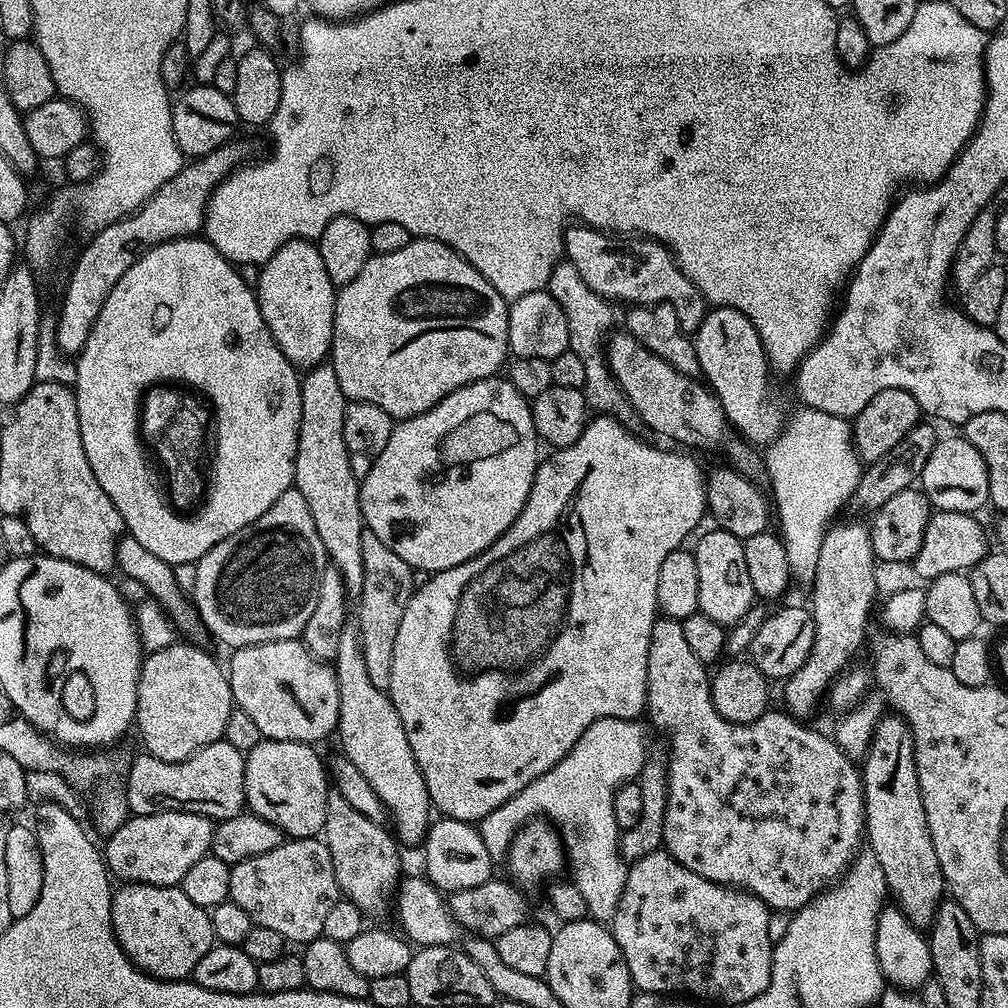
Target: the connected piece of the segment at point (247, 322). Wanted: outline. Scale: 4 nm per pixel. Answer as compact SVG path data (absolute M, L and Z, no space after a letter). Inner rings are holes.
M199 235L183 236L180 240L168 240L164 244L154 246L148 252L143 252L134 262L134 266L130 266L130 270L126 270L126 274L122 274L122 278L118 278L118 282L114 286L114 290L110 290L106 302L102 302L102 314L98 314L98 318L86 338L86 346L75 361L74 391L78 406L80 433L82 434L82 450L86 450L86 462L90 462L90 470L94 470L94 478L98 478L98 486L102 486L102 490L106 490L106 498L110 498L110 502L114 502L127 535L138 538L138 542L142 542L142 546L146 546L146 550L150 550L150 554L162 558L162 562L173 566L180 563L196 563L210 549L218 546L218 542L230 538L230 534L238 534L238 530L242 530L246 526L250 526L250 522L262 518L262 514L266 514L266 510L270 510L270 506L274 506L274 502L278 502L278 498L282 498L282 494L286 494L286 490L293 487L296 478L296 451L298 450L300 415L302 414L301 377L298 375L296 365L288 361L286 354L282 354L278 342L274 342L274 338L262 318L262 310L256 301L253 285L249 281L247 284L240 277L240 272L241 269L237 265L219 253L209 240L201 238ZM157 378L174 378L176 380L187 378L188 381L194 382L200 387L204 394L210 394L214 398L215 405L219 407L221 464L218 465L215 483L211 483L211 501L208 507L204 508L205 513L190 521L186 521L184 517L169 515L165 511L165 507L161 505L161 499L154 495L154 489L144 469L134 434L136 391L143 384L148 384L149 381L157 380Z

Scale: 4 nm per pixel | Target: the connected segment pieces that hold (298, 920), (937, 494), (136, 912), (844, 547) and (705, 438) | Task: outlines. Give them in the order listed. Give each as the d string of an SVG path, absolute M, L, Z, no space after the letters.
M320 838L285 839L284 843L279 844L274 850L266 850L266 854L246 858L231 865L231 869L228 899L242 906L242 910L250 914L253 924L266 926L269 930L282 934L285 942L292 943L293 940L297 946L309 944L311 940L324 935L327 914L334 906L334 902L342 896L334 874L334 862L330 858L330 850Z
M960 434L948 436L945 440L944 437L937 439L930 458L926 459L926 464L922 467L918 487L926 494L926 498L937 512L976 514L983 504L989 503L990 482L986 462L982 462L982 454L978 454L972 443Z
M124 884L112 893L112 930L124 953L131 958L136 967L148 976L159 980L187 980L192 975L194 966L212 949L216 935L212 929L212 917L209 909L194 906L186 898L183 887L167 888L149 884Z
M842 520L833 523L824 533L818 550L818 570L814 570L810 589L810 611L814 618L814 646L810 648L810 658L806 658L798 671L782 684L783 707L801 722L815 714L833 680L855 661L852 659L864 640L868 614L876 600L878 561L870 542L869 525L859 524L856 520Z
M616 330L607 337L606 359L616 385L624 391L627 407L640 415L640 420L652 432L677 440L677 445L692 448L721 448L729 465L747 480L760 482L766 469L761 449L748 443L722 410L720 397L703 379L687 376L662 358L642 346L640 339L627 330Z

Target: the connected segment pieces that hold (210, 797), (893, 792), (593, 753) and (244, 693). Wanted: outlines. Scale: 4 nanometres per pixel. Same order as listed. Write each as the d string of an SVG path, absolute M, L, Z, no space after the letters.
M222 738L178 762L162 762L162 758L140 754L126 768L123 781L129 813L149 816L159 812L200 812L214 822L234 818L246 808L244 757L245 753L234 750L234 746Z
M881 715L862 760L862 779L867 847L882 866L888 892L891 899L896 899L895 907L901 908L915 928L931 929L938 906L945 899L946 885L938 854L934 854L934 842L930 842L930 826L926 826L926 810L922 810L914 766L912 732L903 716Z
M602 718L595 720L590 727L574 742L574 746L546 774L534 778L530 786L526 786L518 794L514 794L502 806L490 810L478 821L480 837L486 842L486 850L490 850L493 858L500 858L508 851L516 836L516 831L530 820L543 818L556 825L566 847L566 860L573 868L571 879L582 890L582 898L586 898L588 916L597 922L611 921L618 910L618 902L622 898L622 890L626 890L628 868L618 851L618 841L622 829L614 816L616 792L624 784L633 783L639 777L644 759L648 757L649 729L640 725L639 719L623 720L622 718Z
M299 639L251 644L237 648L231 654L233 656L229 658L228 664L226 660L226 671L232 699L235 707L250 714L250 719L258 725L261 737L269 740L300 740L303 744L312 744L337 731L340 711L335 667L331 663L314 659Z

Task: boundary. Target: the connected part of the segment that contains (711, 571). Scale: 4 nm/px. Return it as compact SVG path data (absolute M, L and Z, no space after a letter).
M713 527L711 531L694 545L698 562L699 612L706 614L706 618L714 618L714 622L731 626L754 607L758 597L746 570L744 542L721 528Z

